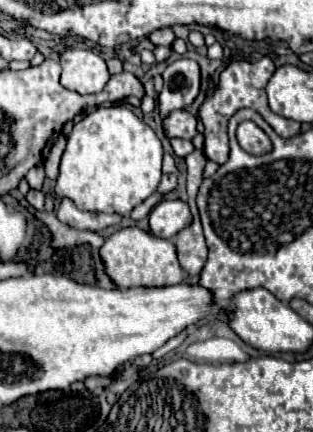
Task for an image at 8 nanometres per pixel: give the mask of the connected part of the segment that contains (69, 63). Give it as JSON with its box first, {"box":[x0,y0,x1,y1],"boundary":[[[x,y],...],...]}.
{"box":[61,49,109,93],"boundary":[[[67,49],[61,53],[61,85],[75,93],[99,93],[109,81],[105,59],[91,49]]]}

